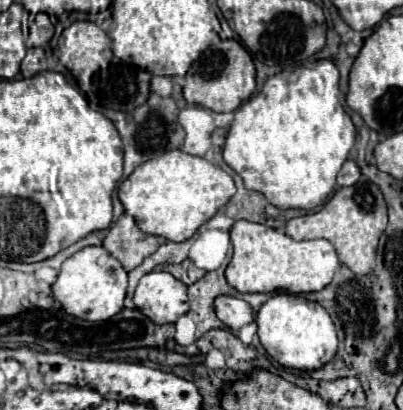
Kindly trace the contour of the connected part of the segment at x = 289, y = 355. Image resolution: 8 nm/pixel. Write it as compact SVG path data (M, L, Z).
M274 294L258 310L256 324L260 342L266 348L266 352L286 368L306 370L306 372L318 370L324 364L328 364L338 350L336 326L330 314L318 302L310 302L304 296Z

